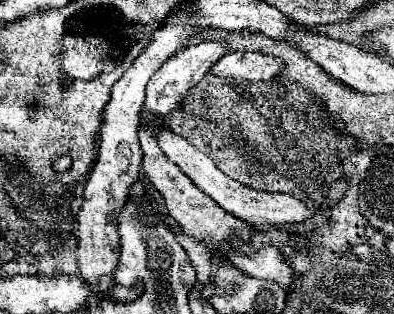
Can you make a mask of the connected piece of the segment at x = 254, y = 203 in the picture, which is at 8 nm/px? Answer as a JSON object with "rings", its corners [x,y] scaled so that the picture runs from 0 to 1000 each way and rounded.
{"rings":[[[414,398],[398,404],[398,449],[409,481],[419,481],[419,494],[429,494],[429,506],[439,506],[439,519],[449,519],[459,532],[459,545],[470,545],[470,557],[480,557],[490,570],[490,583],[525,615],[536,634],[546,634],[571,672],[581,672],[586,685],[596,685],[612,704],[642,710],[642,717],[723,717],[723,710],[764,710],[784,691],[784,672],[774,672],[769,646],[754,646],[754,634],[739,634],[739,621],[713,621],[713,615],[657,615],[647,602],[632,602],[602,576],[591,576],[586,564],[576,564],[566,545],[551,538],[551,525],[505,475],[495,475],[475,443],[464,443],[459,430],[419,411]]]}

